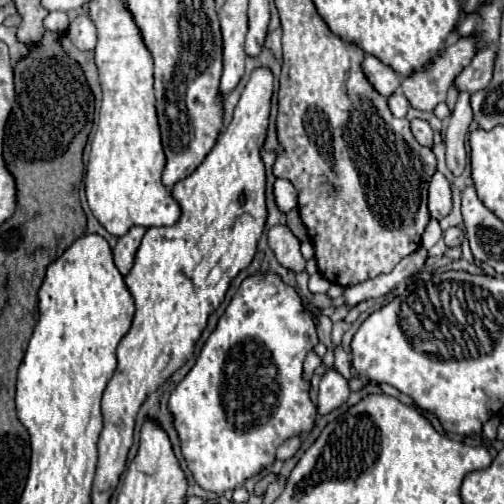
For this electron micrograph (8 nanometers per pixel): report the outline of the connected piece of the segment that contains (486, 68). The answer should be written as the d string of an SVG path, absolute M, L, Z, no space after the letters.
M483 47L481 51L477 51L471 65L467 65L467 69L463 69L455 81L459 91L475 93L475 91L485 89L493 77L495 57L497 53L493 47Z

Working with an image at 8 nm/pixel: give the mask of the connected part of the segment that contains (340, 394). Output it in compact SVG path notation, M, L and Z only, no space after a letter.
M327 369L319 383L319 413L329 413L343 405L349 397L349 383L337 369Z

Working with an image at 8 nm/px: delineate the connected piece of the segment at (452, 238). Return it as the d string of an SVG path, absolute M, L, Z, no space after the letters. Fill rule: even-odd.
M449 227L447 231L445 231L445 243L447 243L447 247L455 247L455 245L461 245L461 241L463 241L463 231L459 229L459 227Z

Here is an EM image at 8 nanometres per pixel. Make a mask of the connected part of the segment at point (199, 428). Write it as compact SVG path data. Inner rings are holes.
M265 273L265 275L255 275L249 277L241 283L239 291L235 293L235 297L231 299L231 303L227 305L225 313L219 317L215 331L209 335L209 339L205 341L195 365L191 367L191 371L185 375L185 379L173 389L171 397L169 397L169 411L175 417L175 427L179 431L179 441L181 441L181 451L183 457L187 461L187 467L191 469L195 481L207 489L207 491L215 491L215 493L223 493L227 489L235 489L241 487L249 477L257 475L265 465L271 465L275 461L275 449L289 437L293 435L301 435L303 431L311 431L315 417L317 417L317 407L313 405L311 397L309 397L309 383L303 381L301 373L303 373L303 361L307 357L307 353L317 345L317 331L315 331L315 323L311 313L307 313L303 309L303 303L299 299L299 295L295 293L293 287L285 285L275 273Z

